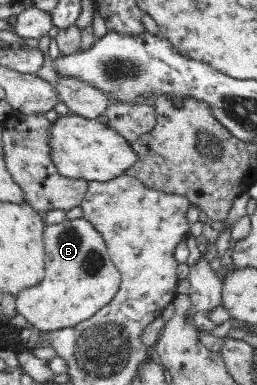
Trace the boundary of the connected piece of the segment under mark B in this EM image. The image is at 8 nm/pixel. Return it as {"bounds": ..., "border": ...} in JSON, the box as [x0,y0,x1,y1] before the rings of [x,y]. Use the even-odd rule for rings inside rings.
{"bounds":[16,217,121,332],"border":[[[82,217],[44,227],[45,277],[37,287],[25,289],[16,299],[16,313],[40,332],[75,327],[91,319],[113,301],[121,287],[121,272],[109,258],[101,234]]]}

